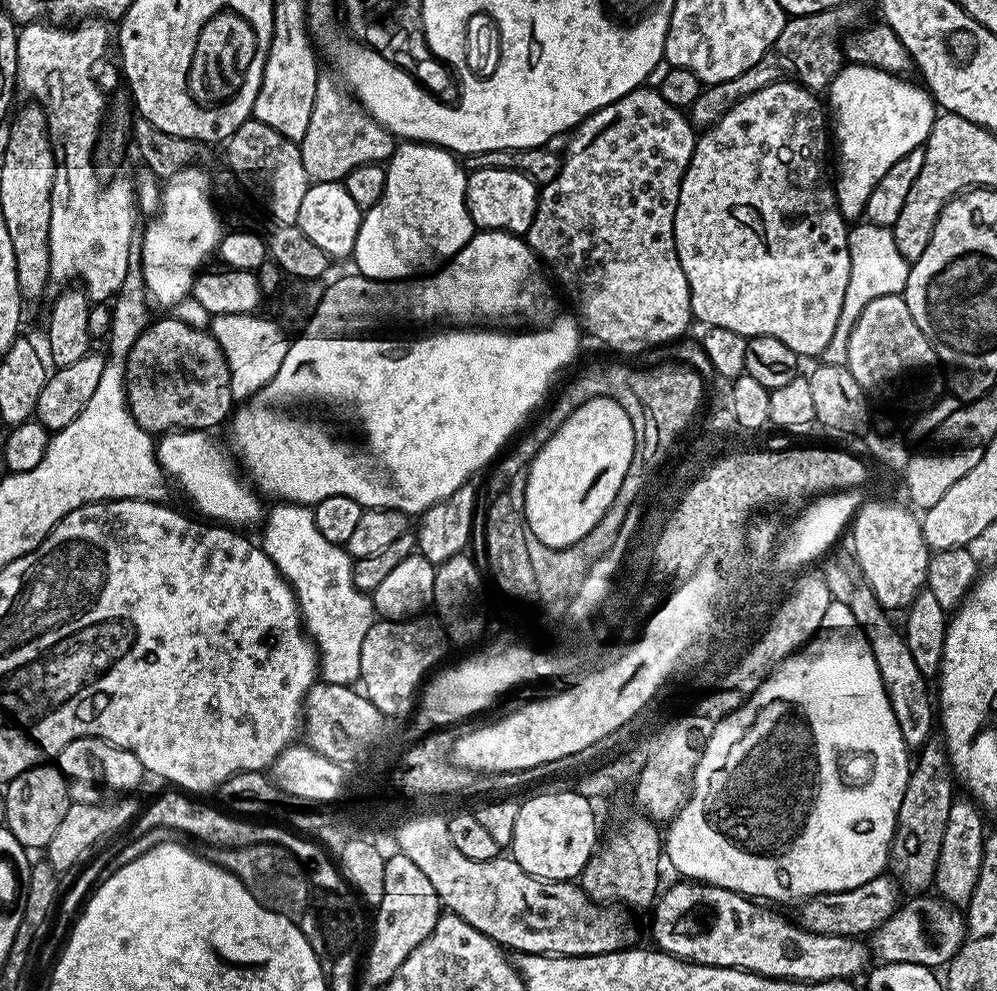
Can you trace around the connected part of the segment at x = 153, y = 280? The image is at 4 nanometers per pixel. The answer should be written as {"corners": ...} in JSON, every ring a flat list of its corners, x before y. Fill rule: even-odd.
{"corners":[[189,166,167,177,160,193,159,211,147,221,144,241,138,244,138,267,151,303,153,300,158,307,168,308,179,300,189,299,192,283,207,265,204,263,219,249,219,215,213,189,208,189,208,176,200,166]]}

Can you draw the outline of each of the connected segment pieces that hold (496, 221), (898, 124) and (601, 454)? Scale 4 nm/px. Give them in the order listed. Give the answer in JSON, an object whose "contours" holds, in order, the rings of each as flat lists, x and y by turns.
{"contours":[[[497,168,468,172,466,210,470,210,470,218,477,229,490,232,510,232,514,236,523,237,530,230,530,222,534,222,537,195,538,185,525,172,498,170]],[[848,62,828,85,826,95,832,103,830,116,836,119,834,144,840,147,840,177,835,177,834,187,838,210,845,220,859,221,864,216,872,188,878,186,882,174,886,174,898,158,910,154,910,150,921,147,927,140,938,108,931,95,916,84,895,72]],[[595,396,562,422,562,426,527,465,525,504,527,530,535,543,552,549,573,547,594,529,610,510,622,478,630,470,636,435,630,414,605,396]]]}

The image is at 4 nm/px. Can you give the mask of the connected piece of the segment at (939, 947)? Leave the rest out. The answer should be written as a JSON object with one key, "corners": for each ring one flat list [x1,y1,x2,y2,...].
{"corners":[[916,894,908,899,871,933,870,948,875,959,885,964,910,962,933,970,943,969,954,958,954,954,958,954,964,941,965,913,936,894]]}

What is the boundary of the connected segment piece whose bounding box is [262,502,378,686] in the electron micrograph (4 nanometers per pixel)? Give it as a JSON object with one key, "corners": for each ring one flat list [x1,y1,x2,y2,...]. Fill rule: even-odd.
{"corners":[[276,502,271,506,273,508,267,509,266,519,262,524,262,529,264,528,262,547,264,553,274,562,274,566,278,566,280,573,288,579,288,585,296,595,296,601,300,604,300,619,316,646,319,675,325,684,355,685,360,679,362,641,370,631,370,626,378,619,372,606,371,595,354,586,353,559,349,556,347,547,330,542,318,530,315,514,309,505]]}

